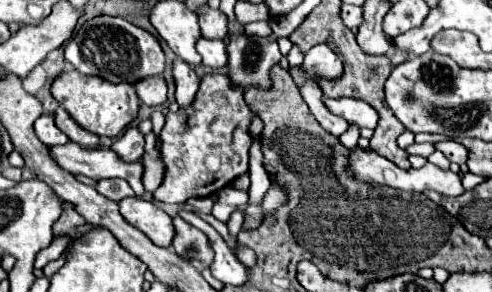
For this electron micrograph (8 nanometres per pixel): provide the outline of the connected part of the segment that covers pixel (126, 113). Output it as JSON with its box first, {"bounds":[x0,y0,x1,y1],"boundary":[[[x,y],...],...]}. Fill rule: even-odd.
{"bounds":[52,71,140,137],"boundary":[[[68,71],[56,77],[52,83],[52,95],[54,99],[70,113],[70,117],[82,125],[82,129],[92,131],[96,135],[106,135],[106,137],[118,137],[130,121],[138,115],[140,101],[134,93],[134,87],[130,83],[108,83],[102,81],[100,77],[90,77],[82,75],[78,71]]]}

